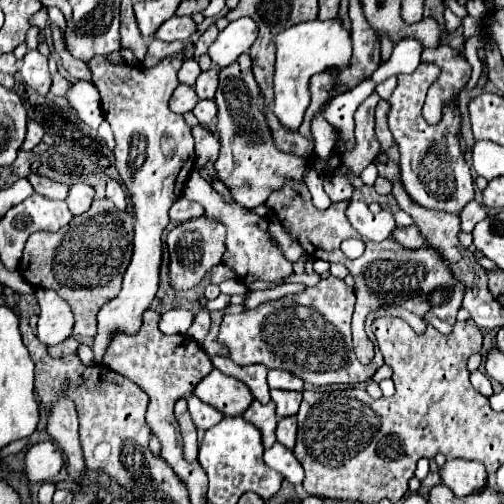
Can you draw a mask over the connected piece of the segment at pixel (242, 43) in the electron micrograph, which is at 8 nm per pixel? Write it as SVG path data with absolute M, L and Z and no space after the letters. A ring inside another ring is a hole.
M239 18L227 24L227 28L217 36L209 48L211 60L223 68L237 60L239 54L247 52L257 38L257 24L251 18Z

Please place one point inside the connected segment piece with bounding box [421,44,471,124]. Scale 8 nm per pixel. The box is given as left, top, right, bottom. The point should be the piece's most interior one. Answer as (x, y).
(455, 70)

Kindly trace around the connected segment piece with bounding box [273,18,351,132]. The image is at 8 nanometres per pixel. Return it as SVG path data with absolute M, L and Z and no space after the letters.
M341 18L335 20L309 20L299 22L275 36L275 104L273 112L279 122L289 130L297 132L303 122L305 108L309 106L309 78L317 72L325 72L335 64L345 66L351 58L351 38Z

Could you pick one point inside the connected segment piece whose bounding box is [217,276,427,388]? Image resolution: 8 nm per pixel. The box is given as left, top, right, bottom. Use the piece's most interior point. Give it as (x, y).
(309, 334)

